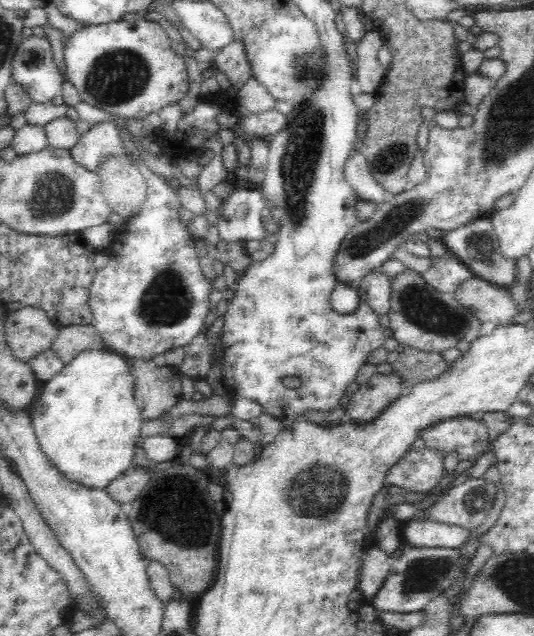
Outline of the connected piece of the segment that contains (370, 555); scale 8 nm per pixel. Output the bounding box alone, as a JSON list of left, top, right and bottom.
[357,544,390,602]

